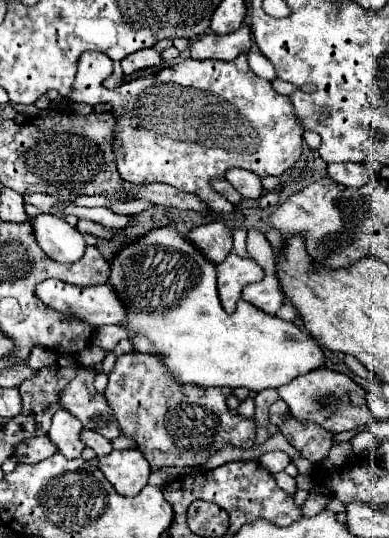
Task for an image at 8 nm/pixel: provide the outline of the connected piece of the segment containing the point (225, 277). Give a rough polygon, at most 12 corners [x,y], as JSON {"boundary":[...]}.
{"boundary":[[235,252],[217,264],[217,290],[231,314],[241,290],[265,274]]}

